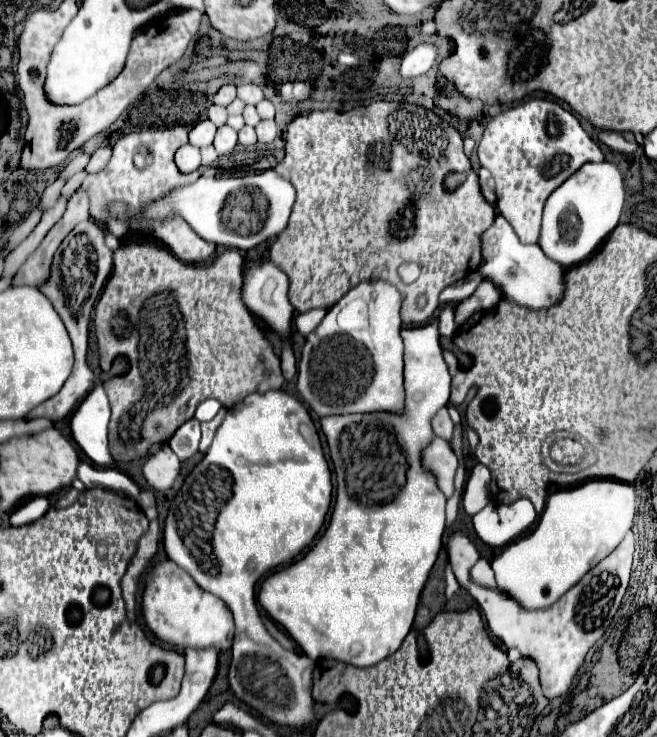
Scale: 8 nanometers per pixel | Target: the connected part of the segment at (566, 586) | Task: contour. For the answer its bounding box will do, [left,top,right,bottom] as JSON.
[492,480,636,608]

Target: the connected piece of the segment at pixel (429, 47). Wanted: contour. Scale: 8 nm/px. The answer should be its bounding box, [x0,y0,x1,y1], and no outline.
[402,42,438,78]

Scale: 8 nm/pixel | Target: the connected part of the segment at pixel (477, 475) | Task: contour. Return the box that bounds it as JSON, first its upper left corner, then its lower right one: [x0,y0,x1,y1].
[462,464,492,516]

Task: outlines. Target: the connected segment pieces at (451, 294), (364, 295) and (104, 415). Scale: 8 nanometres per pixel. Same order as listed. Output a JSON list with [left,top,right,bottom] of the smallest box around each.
[[440,272,484,304],[298,280,402,416],[70,386,114,466]]

